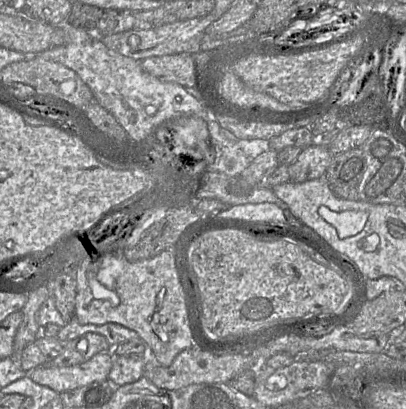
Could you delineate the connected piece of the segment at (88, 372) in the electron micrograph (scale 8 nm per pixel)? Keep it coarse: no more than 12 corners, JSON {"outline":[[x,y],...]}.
{"outline":[[113,352],[67,367],[40,366],[29,377],[62,393],[108,380]]}

